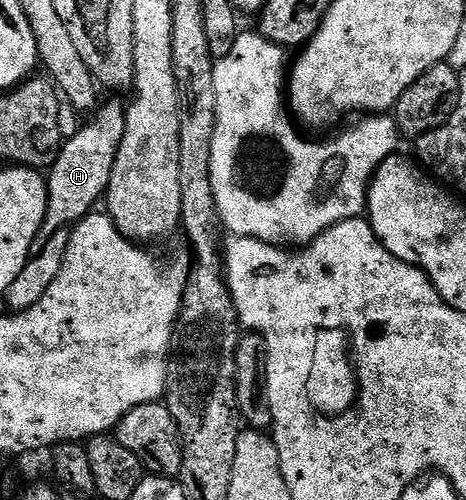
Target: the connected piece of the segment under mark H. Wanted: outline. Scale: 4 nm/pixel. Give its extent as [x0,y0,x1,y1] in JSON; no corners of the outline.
[31,101,126,256]

